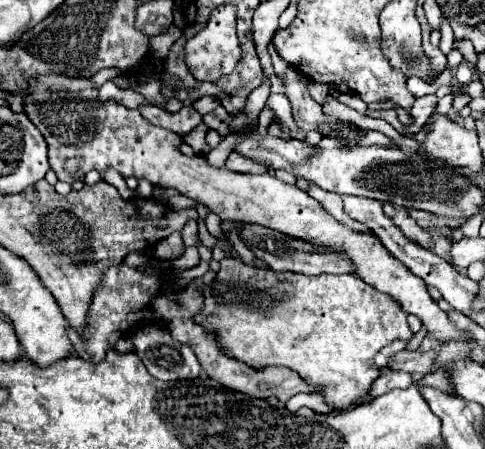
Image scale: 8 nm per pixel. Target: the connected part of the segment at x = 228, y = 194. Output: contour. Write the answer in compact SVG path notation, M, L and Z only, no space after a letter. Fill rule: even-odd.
M40 75L30 81L30 95L24 101L24 111L30 121L40 129L48 143L50 167L58 175L58 181L74 183L92 169L106 171L116 169L122 177L136 177L150 181L160 189L176 189L182 195L202 203L220 219L240 219L244 223L258 223L276 229L284 235L304 239L310 243L328 245L336 253L346 253L356 263L356 275L368 285L392 295L406 313L416 315L432 337L440 343L460 339L464 331L458 331L446 313L432 301L426 291L426 283L416 277L408 267L394 259L388 249L372 235L356 233L340 225L330 213L326 213L316 199L300 191L294 185L286 185L270 173L244 175L230 169L214 169L200 155L186 157L180 153L182 137L174 131L150 125L136 109L128 109L120 103L100 103L98 89L88 79L64 77L64 75ZM80 155L80 171L76 175L64 173L64 159Z

